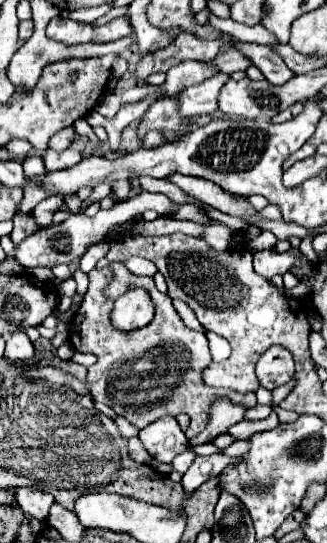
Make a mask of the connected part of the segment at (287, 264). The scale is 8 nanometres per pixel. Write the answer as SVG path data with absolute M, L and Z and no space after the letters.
M290 248L284 254L260 250L260 252L254 252L254 270L260 276L270 280L274 274L284 274L286 270L294 268L302 260L306 260L306 256L300 252L300 248Z

